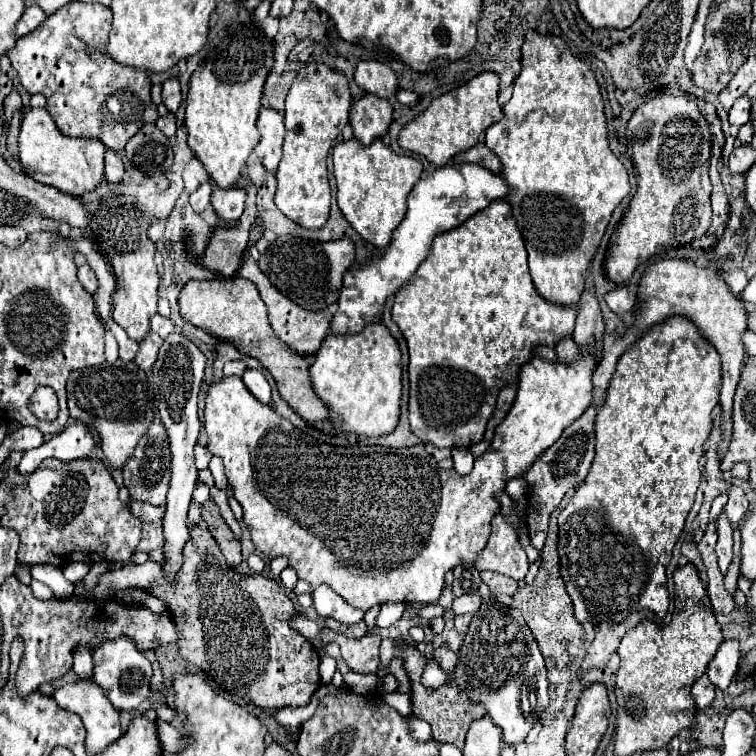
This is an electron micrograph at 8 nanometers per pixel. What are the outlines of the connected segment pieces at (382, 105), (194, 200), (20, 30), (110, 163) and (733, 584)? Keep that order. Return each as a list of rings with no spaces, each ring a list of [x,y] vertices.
[[[369,93],[355,101],[349,111],[349,123],[353,127],[353,133],[363,145],[371,145],[373,139],[379,139],[389,129],[391,121],[393,121],[391,103]]]
[[[205,181],[195,193],[191,193],[189,203],[191,203],[191,207],[193,207],[197,213],[201,213],[201,211],[205,211],[205,209],[209,207],[209,203],[211,203],[211,189],[213,189],[211,181]]]
[[[39,5],[27,7],[25,13],[23,13],[23,17],[21,17],[19,23],[17,23],[17,37],[23,37],[23,35],[31,33],[31,31],[37,29],[45,19],[47,19],[47,15],[45,15],[45,11],[43,11]]]
[[[105,151],[105,179],[109,183],[119,183],[123,177],[123,161],[117,153]]]
[[[735,529],[735,547],[733,547],[733,563],[727,569],[725,575],[725,587],[729,589],[729,593],[733,593],[733,589],[737,589],[737,577],[739,577],[739,567],[741,567],[741,535],[739,529]]]

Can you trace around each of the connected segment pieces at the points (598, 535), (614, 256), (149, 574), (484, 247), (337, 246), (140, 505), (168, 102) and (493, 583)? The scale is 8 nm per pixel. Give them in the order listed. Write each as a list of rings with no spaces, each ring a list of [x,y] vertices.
[[[683,315],[669,317],[661,325],[651,327],[645,335],[641,335],[619,359],[617,369],[613,373],[613,379],[607,387],[607,399],[605,405],[597,413],[595,421],[595,461],[591,465],[589,475],[579,485],[575,495],[571,497],[569,505],[559,513],[559,557],[561,557],[561,577],[565,579],[565,587],[573,599],[575,605],[575,617],[577,621],[589,621],[593,625],[599,625],[601,619],[613,619],[615,623],[623,621],[629,613],[651,609],[659,619],[665,617],[669,607],[669,593],[667,593],[667,577],[665,567],[671,561],[673,545],[677,543],[681,529],[685,525],[685,517],[689,515],[689,509],[693,507],[695,493],[701,481],[701,467],[699,459],[703,455],[703,443],[707,441],[711,427],[713,427],[713,409],[719,403],[719,387],[721,385],[721,357],[715,351],[713,343],[701,335],[697,325],[691,319],[685,319]]]
[[[661,93],[645,103],[641,103],[631,121],[627,123],[627,145],[629,157],[635,167],[637,177],[637,193],[629,203],[629,211],[623,215],[617,237],[611,245],[611,253],[607,257],[607,277],[617,285],[629,281],[637,265],[647,261],[649,257],[663,253],[667,249],[693,243],[697,237],[705,235],[711,225],[711,183],[709,183],[709,157],[711,157],[711,131],[709,123],[701,115],[697,101],[687,99],[683,93],[669,95]]]
[[[193,525],[191,537],[183,549],[183,567],[177,577],[177,585],[169,585],[165,577],[161,577],[161,565],[153,561],[145,561],[141,565],[127,563],[117,571],[109,571],[109,575],[99,575],[99,585],[89,593],[83,589],[81,583],[75,585],[75,595],[85,597],[93,595],[99,599],[111,597],[113,593],[127,589],[127,587],[141,587],[159,597],[179,631],[179,653],[193,665],[197,665],[209,679],[213,679],[223,691],[237,695],[257,707],[263,709],[281,709],[281,707],[303,707],[309,703],[311,695],[321,685],[319,679],[319,653],[315,653],[313,645],[297,631],[289,627],[289,619],[295,613],[291,599],[281,593],[275,579],[265,579],[263,575],[241,575],[233,573],[227,565],[225,557],[219,551],[217,541],[207,531],[205,525]]]
[[[497,199],[493,201],[489,207],[485,207],[483,211],[471,215],[465,223],[461,223],[459,227],[445,231],[441,235],[435,237],[433,247],[427,255],[427,259],[421,263],[421,267],[415,271],[413,281],[401,289],[395,295],[395,303],[393,303],[393,321],[397,323],[397,327],[401,329],[407,347],[409,347],[409,423],[411,423],[411,431],[423,441],[423,443],[433,443],[435,447],[471,447],[475,443],[479,443],[483,439],[487,421],[495,409],[495,399],[497,393],[503,385],[507,385],[509,381],[517,381],[517,375],[521,371],[521,367],[529,361],[531,357],[531,349],[537,345],[547,345],[547,347],[555,347],[555,343],[567,335],[573,333],[575,327],[575,317],[577,317],[577,307],[559,307],[553,305],[549,301],[543,301],[543,297],[535,291],[533,283],[531,283],[531,275],[529,275],[529,267],[527,267],[527,251],[523,245],[523,237],[513,221],[511,215],[511,207],[505,199]]]
[[[293,235],[277,237],[275,243],[261,255],[259,267],[271,283],[299,307],[309,311],[323,311],[337,301],[341,291],[341,277],[355,261],[355,245],[351,239],[337,241],[307,241]]]
[[[135,499],[129,501],[129,511],[131,511],[133,515],[137,515],[141,521],[147,521],[147,523],[161,521],[161,517],[163,517],[163,509],[161,509],[161,507],[153,507],[153,505],[149,505],[149,503],[135,501]]]
[[[169,79],[163,83],[163,103],[165,107],[175,113],[181,105],[181,89],[179,89],[179,81],[177,79]]]
[[[483,571],[481,573],[481,581],[495,593],[505,593],[505,595],[513,595],[517,591],[517,581],[513,581],[510,577],[497,575],[491,571]]]

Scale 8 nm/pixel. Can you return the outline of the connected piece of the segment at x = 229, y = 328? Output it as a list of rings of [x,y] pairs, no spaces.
[[[237,275],[231,279],[193,279],[179,293],[179,309],[185,321],[201,327],[209,335],[227,341],[235,345],[241,353],[257,359],[277,381],[281,397],[303,421],[315,425],[321,419],[329,419],[323,401],[313,393],[307,359],[289,349],[281,339],[277,339],[267,319],[267,307],[259,297],[257,287],[249,279]]]

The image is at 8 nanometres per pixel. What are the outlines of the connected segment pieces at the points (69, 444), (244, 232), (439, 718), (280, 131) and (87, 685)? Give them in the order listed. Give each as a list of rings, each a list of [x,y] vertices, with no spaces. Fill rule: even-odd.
[[[77,421],[77,423],[69,425],[65,431],[49,437],[41,447],[25,451],[21,463],[17,465],[17,471],[21,475],[33,473],[39,467],[39,463],[47,457],[55,457],[61,461],[83,459],[83,457],[91,455],[93,447],[95,447],[95,439],[89,433],[87,425]]]
[[[251,185],[247,189],[247,203],[245,203],[245,211],[241,215],[241,221],[237,227],[233,229],[221,229],[217,227],[211,235],[211,241],[203,253],[203,257],[199,259],[201,265],[205,265],[211,271],[217,271],[225,277],[231,277],[237,273],[239,265],[241,265],[241,257],[243,251],[247,247],[247,239],[249,239],[249,227],[257,217],[257,205],[255,205],[255,195],[257,195],[257,187]]]
[[[413,645],[403,649],[403,651],[399,651],[399,655],[401,655],[401,659],[405,663],[405,671],[407,671],[409,679],[411,679],[411,707],[413,707],[413,715],[423,719],[423,721],[427,721],[431,725],[433,739],[437,739],[441,743],[447,741],[447,743],[451,743],[462,750],[465,745],[465,733],[467,733],[471,721],[481,719],[485,715],[485,707],[481,703],[471,701],[463,693],[463,689],[457,685],[455,679],[451,679],[449,683],[441,685],[439,689],[423,687],[421,685],[421,675],[423,675],[423,669],[425,669],[429,659],[425,655],[421,655]]]
[[[261,107],[257,117],[257,129],[261,133],[261,141],[255,147],[255,153],[267,171],[277,171],[285,139],[283,115],[271,107]]]
[[[75,681],[69,685],[63,685],[59,689],[55,689],[53,699],[57,701],[57,705],[61,705],[63,709],[69,711],[77,711],[77,715],[83,719],[83,725],[87,729],[87,737],[85,737],[85,749],[89,755],[97,755],[101,753],[105,747],[109,747],[111,743],[115,743],[121,737],[121,725],[119,725],[119,711],[113,709],[113,705],[109,705],[109,699],[105,697],[105,693],[101,693],[101,689],[97,689],[97,685],[93,685],[93,681]]]

